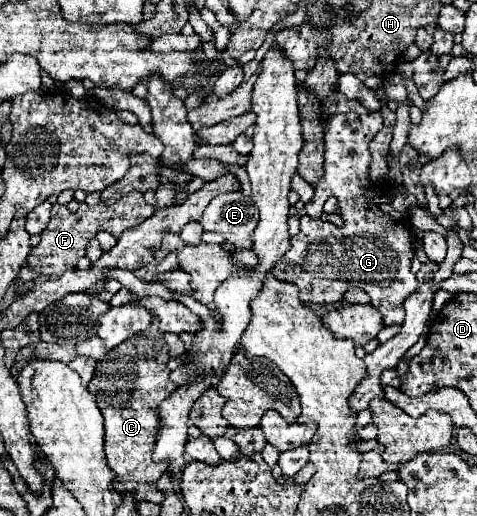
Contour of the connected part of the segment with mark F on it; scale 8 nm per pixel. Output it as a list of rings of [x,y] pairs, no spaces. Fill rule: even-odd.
[[[132,191],[132,193],[124,195],[114,205],[98,203],[98,205],[90,207],[86,203],[80,203],[76,213],[70,213],[66,205],[56,203],[52,209],[50,223],[40,233],[40,245],[34,247],[28,257],[28,265],[30,265],[30,269],[34,269],[40,275],[62,275],[64,271],[70,271],[76,267],[76,261],[80,257],[84,257],[84,253],[86,253],[86,243],[90,239],[94,239],[98,231],[108,231],[114,237],[120,237],[124,229],[132,229],[132,227],[140,225],[152,213],[154,213],[154,209],[144,201],[140,191]]]

